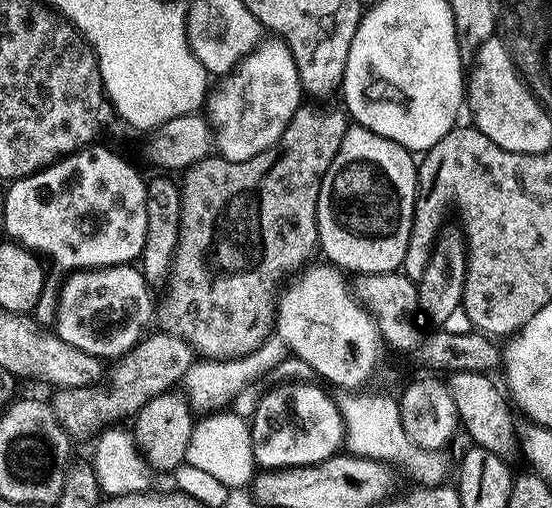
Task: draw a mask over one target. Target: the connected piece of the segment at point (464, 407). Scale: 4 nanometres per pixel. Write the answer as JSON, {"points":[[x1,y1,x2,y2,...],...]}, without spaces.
{"points":[[459,371,450,374,447,382,451,397,457,406,457,417,463,431,473,438,472,442,476,446,495,453,500,459,509,461,512,460,512,455,519,451,519,427,516,422,513,424,514,412,503,391,501,396,500,389,489,378,488,374,479,371]]}

